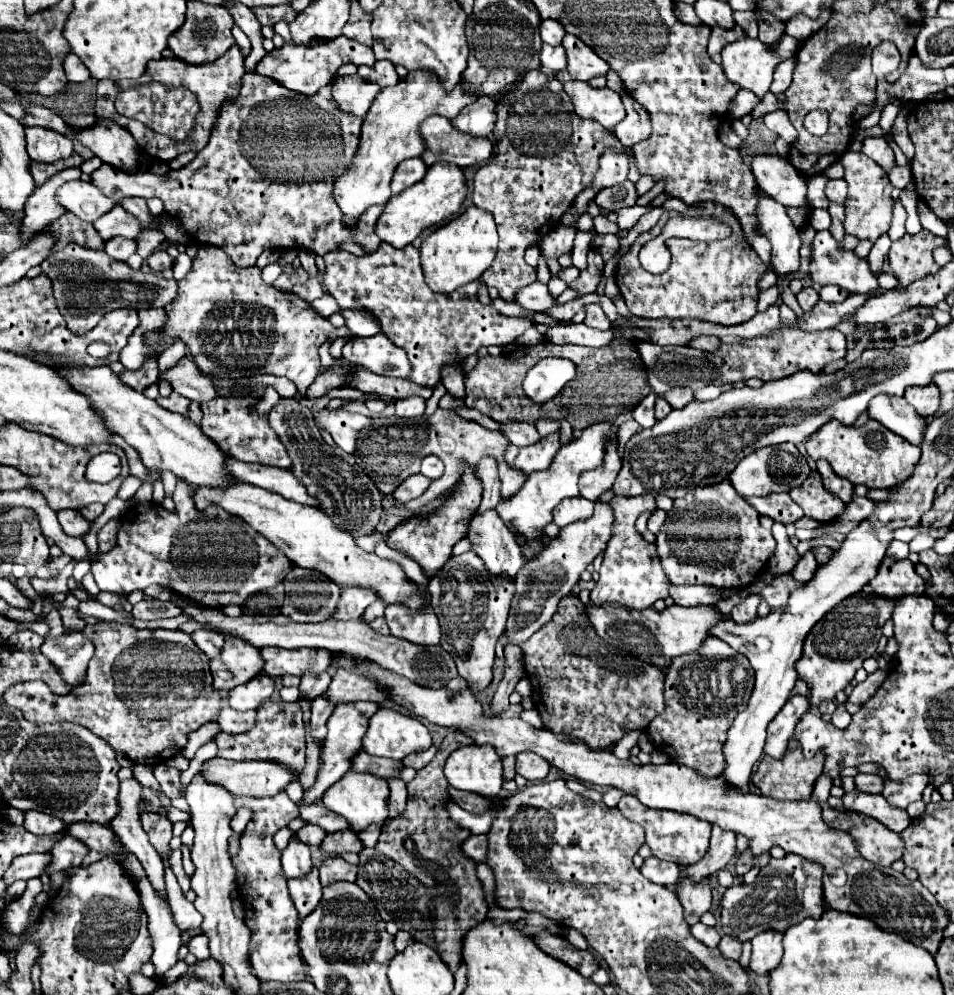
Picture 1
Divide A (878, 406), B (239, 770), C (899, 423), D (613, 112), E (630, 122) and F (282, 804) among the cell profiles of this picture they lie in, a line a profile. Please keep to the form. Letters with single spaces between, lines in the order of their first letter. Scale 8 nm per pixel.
A C
B
D
E
F

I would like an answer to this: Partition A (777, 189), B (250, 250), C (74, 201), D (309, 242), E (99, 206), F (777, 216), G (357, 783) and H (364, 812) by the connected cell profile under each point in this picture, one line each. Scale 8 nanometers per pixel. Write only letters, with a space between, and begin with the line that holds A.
A
B D
C E
F
G H

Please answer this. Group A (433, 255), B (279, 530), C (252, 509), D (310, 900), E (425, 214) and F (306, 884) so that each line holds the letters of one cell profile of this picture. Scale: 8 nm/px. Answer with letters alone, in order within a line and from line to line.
A
B C
D F
E

